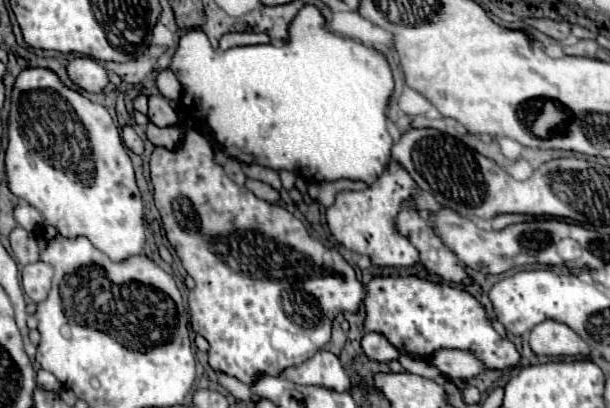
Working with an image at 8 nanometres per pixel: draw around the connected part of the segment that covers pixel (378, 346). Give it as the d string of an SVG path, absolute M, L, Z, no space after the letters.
M376 332L364 334L362 350L370 360L378 360L378 362L390 362L400 356L400 352L382 334L376 334Z

